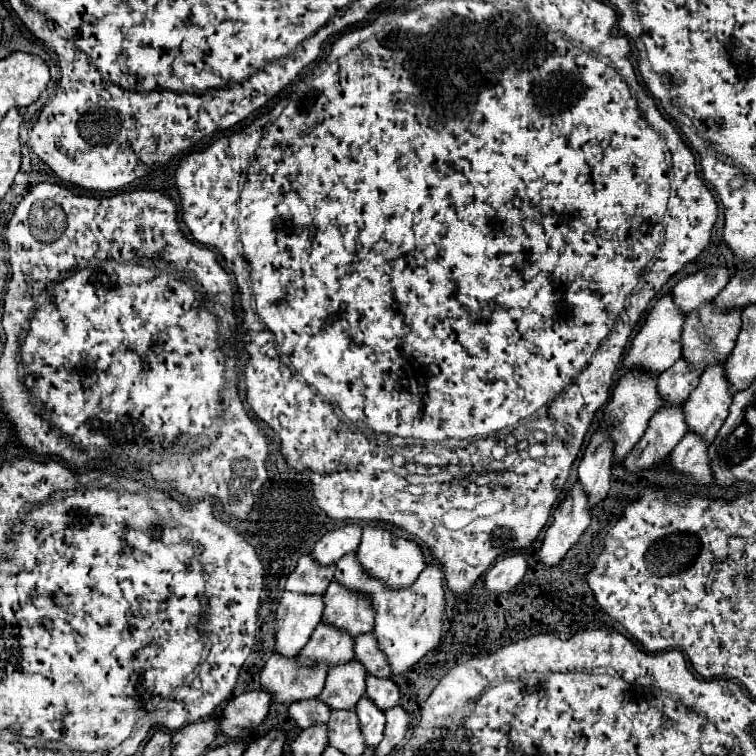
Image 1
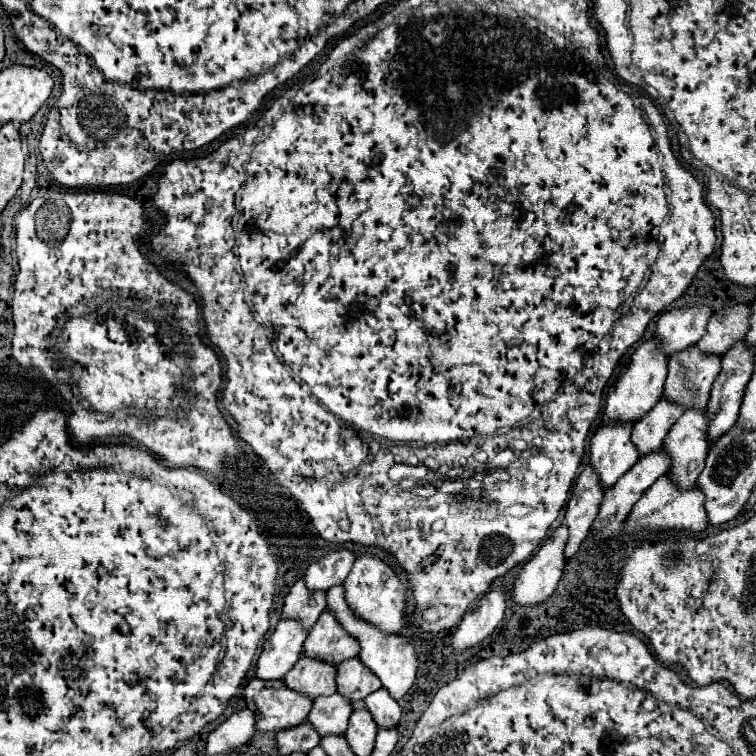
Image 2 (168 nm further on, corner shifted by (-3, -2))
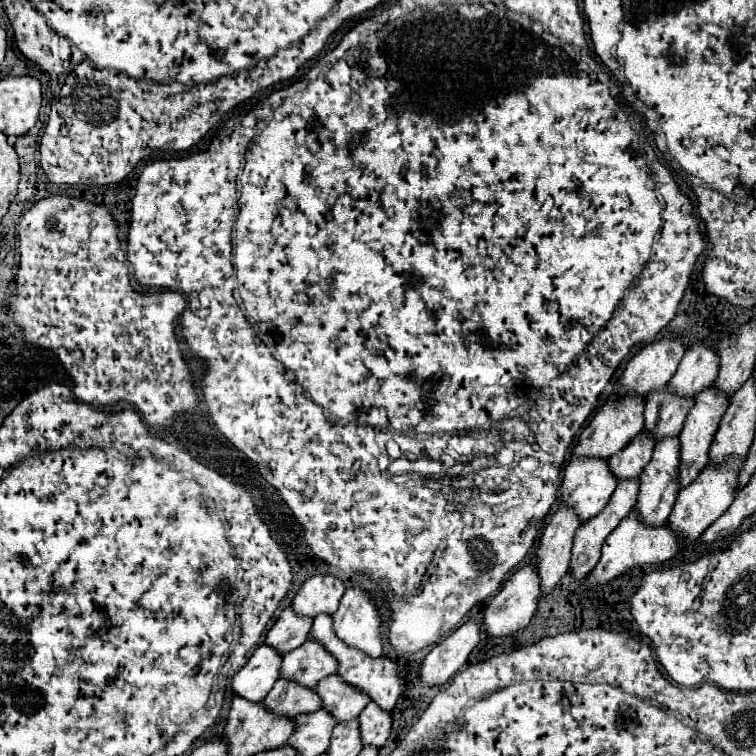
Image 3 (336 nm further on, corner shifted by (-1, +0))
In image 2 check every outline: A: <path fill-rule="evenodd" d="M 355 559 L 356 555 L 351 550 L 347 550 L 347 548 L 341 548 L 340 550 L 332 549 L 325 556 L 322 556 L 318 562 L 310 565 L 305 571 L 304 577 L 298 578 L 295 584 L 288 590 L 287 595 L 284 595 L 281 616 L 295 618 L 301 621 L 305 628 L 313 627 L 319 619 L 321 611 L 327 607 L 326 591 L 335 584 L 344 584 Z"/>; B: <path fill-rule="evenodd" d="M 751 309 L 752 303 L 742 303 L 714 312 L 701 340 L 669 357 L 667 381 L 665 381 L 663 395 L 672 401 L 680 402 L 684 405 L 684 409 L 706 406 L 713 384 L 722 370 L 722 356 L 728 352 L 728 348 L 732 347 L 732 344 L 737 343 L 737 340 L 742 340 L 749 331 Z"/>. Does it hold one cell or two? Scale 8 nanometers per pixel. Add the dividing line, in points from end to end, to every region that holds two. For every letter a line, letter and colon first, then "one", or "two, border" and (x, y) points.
A: two, border (304, 577), (304, 583), (310, 589), (323, 589), (325, 591)
B: two, border (696, 342), (702, 351), (716, 353), (721, 356)

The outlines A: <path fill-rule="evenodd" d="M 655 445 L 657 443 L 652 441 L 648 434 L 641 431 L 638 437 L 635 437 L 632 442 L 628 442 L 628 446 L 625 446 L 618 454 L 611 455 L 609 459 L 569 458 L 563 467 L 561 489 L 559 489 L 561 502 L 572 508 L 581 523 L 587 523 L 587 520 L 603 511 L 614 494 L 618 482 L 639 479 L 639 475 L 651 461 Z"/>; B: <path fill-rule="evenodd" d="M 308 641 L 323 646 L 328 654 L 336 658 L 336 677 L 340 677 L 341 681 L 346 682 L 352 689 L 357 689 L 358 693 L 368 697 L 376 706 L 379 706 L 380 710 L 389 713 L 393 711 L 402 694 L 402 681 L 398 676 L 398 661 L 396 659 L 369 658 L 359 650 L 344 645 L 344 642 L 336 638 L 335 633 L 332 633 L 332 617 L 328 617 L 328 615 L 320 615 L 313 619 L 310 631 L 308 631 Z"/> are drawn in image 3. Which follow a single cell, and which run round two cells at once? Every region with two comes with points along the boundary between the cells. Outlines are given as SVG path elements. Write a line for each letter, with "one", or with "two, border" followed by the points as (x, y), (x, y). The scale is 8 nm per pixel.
A: two, border (608, 459), (606, 462), (607, 468), (618, 481)
B: one

